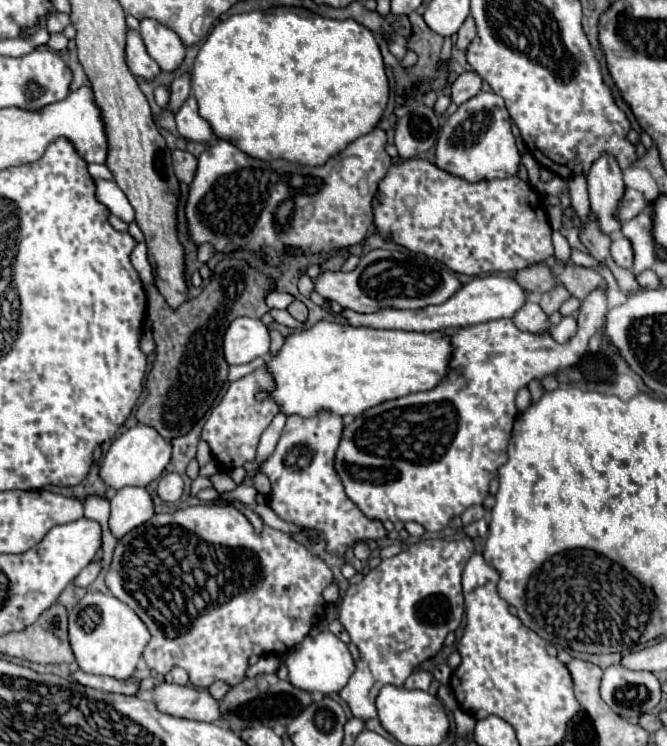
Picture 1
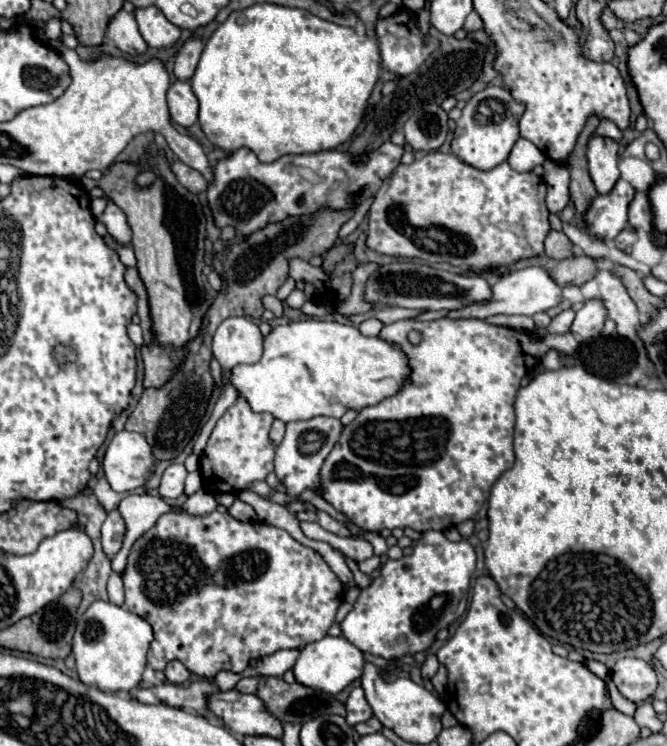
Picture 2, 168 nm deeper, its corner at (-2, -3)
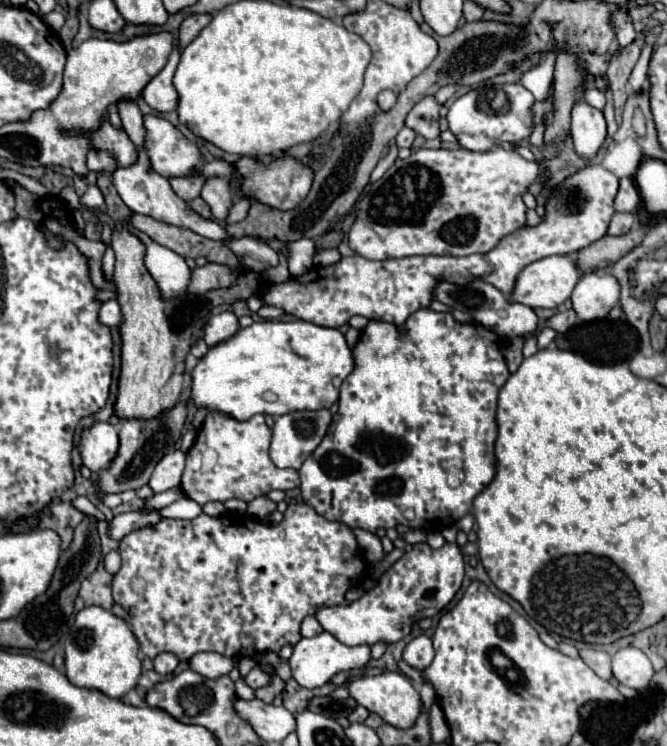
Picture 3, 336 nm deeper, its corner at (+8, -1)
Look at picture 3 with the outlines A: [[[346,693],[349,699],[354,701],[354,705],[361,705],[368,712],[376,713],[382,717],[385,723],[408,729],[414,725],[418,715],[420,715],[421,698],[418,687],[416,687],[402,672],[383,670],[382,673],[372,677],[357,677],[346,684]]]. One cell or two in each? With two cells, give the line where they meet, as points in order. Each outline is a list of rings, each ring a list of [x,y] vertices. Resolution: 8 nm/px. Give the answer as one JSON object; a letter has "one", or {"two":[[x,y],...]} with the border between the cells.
{"A":"one"}

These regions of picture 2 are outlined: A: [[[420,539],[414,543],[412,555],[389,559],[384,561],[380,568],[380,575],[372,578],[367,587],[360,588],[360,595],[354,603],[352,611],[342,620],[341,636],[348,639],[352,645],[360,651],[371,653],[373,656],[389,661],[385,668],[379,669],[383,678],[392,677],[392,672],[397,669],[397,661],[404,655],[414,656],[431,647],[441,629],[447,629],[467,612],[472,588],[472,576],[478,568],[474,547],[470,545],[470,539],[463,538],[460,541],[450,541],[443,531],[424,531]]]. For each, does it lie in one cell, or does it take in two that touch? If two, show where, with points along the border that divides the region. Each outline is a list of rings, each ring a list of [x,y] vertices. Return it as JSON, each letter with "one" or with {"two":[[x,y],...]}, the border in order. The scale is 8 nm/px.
{"A":"one"}

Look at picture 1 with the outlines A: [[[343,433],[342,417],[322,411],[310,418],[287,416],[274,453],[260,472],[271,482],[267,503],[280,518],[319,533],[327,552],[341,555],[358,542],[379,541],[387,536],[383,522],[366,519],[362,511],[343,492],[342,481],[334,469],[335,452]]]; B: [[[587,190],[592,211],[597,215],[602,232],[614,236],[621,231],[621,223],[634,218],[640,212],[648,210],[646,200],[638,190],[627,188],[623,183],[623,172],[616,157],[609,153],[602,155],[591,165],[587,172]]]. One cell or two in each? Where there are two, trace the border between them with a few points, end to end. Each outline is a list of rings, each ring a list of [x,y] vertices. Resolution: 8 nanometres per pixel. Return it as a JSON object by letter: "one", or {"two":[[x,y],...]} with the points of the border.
{"A":"one","B":{"two":[[626,186],[613,213],[621,222]]}}

